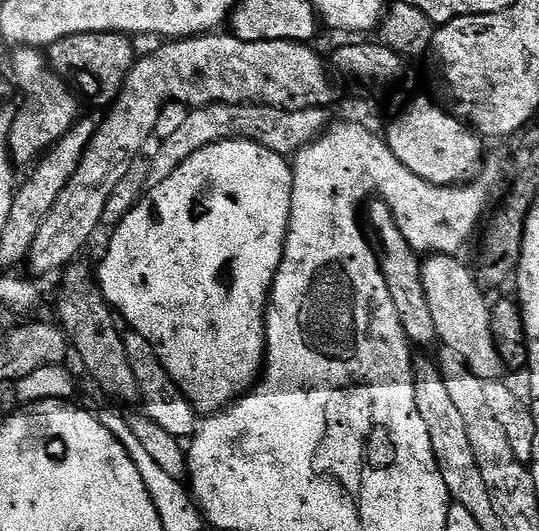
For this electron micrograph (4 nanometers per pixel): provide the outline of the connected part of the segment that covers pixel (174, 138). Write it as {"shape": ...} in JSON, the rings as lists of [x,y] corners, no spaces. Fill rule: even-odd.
{"shape":[[[212,103],[192,108],[187,113],[184,124],[172,136],[162,140],[157,156],[152,159],[144,188],[149,190],[161,185],[183,160],[192,157],[199,149],[223,140],[253,140],[280,155],[292,156],[307,144],[313,143],[328,128],[327,114],[326,108],[287,111],[261,104]]]}

